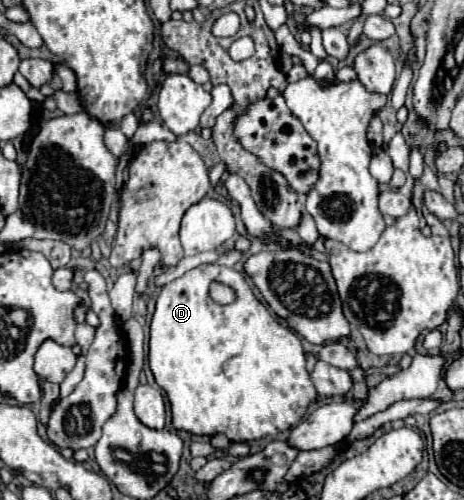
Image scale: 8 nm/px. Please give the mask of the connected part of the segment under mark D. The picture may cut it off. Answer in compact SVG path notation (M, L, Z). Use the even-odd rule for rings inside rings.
M217 263L199 265L161 287L149 331L149 367L157 385L165 389L169 397L173 427L195 435L225 433L231 441L255 441L277 435L295 427L307 407L317 399L297 335L283 327L253 295L243 273ZM213 281L229 285L237 299L229 305L215 303L209 295L209 285Z

